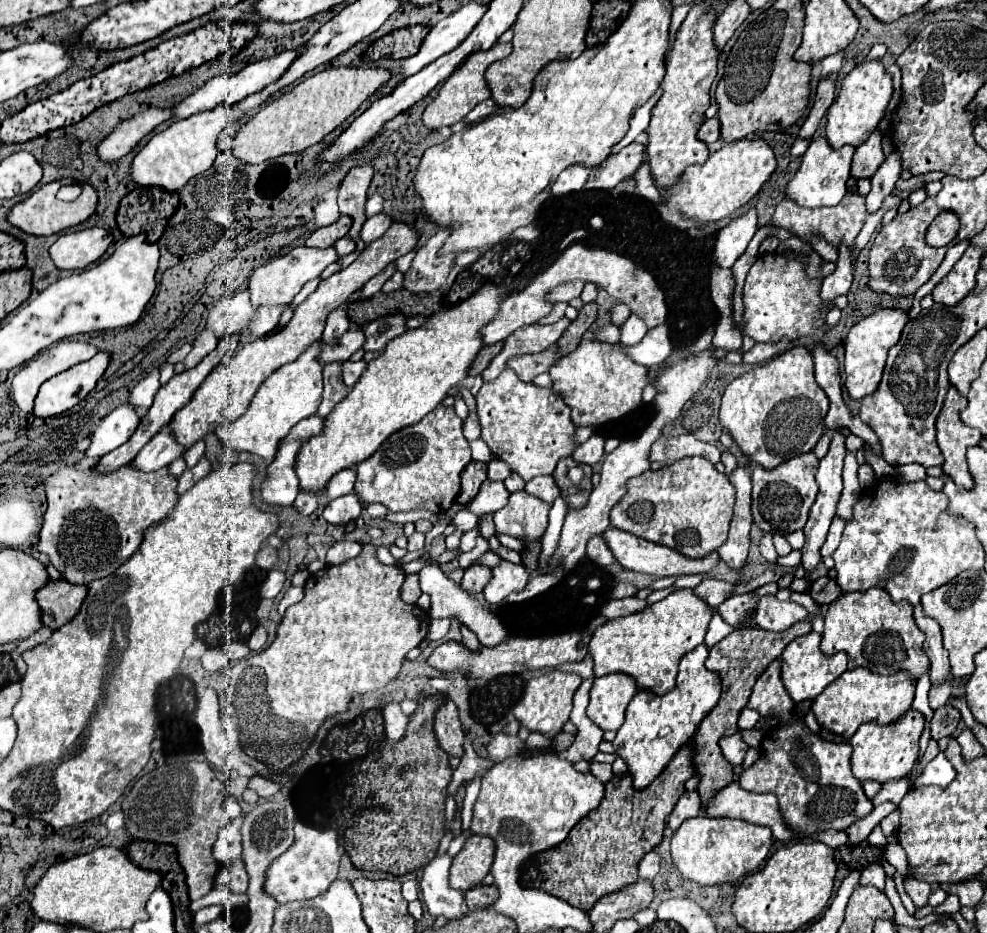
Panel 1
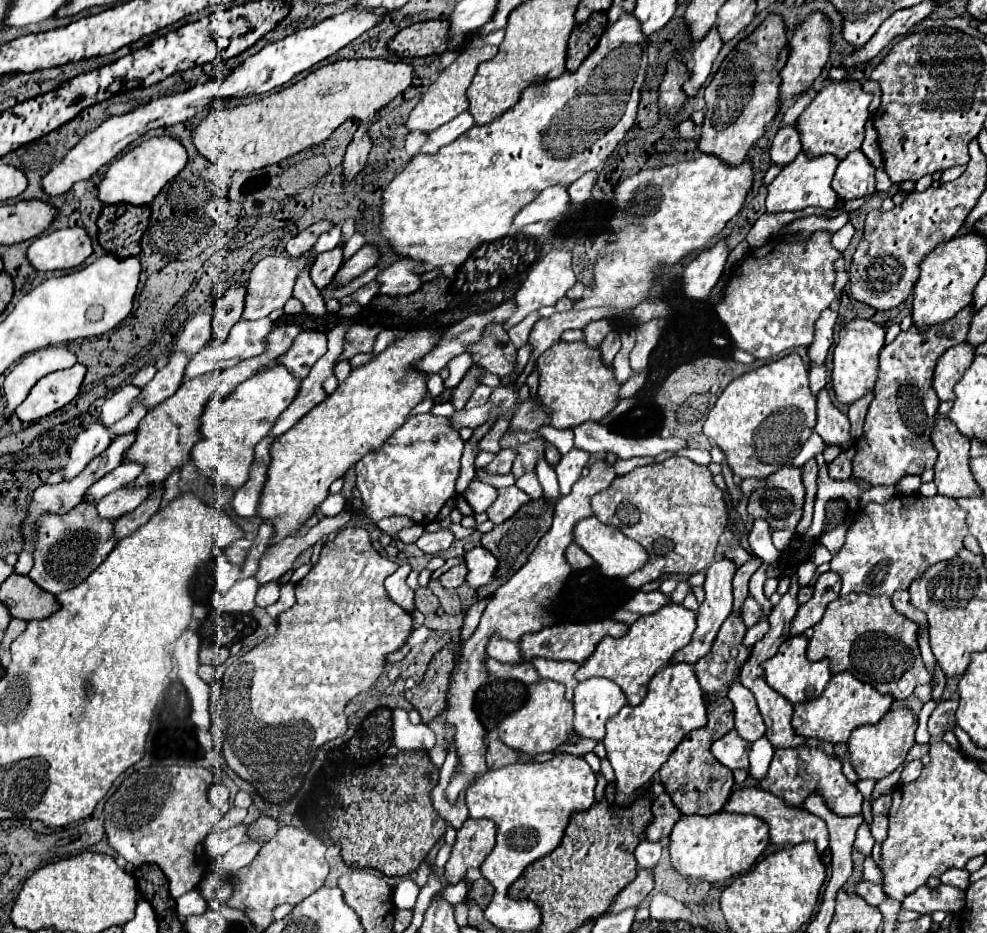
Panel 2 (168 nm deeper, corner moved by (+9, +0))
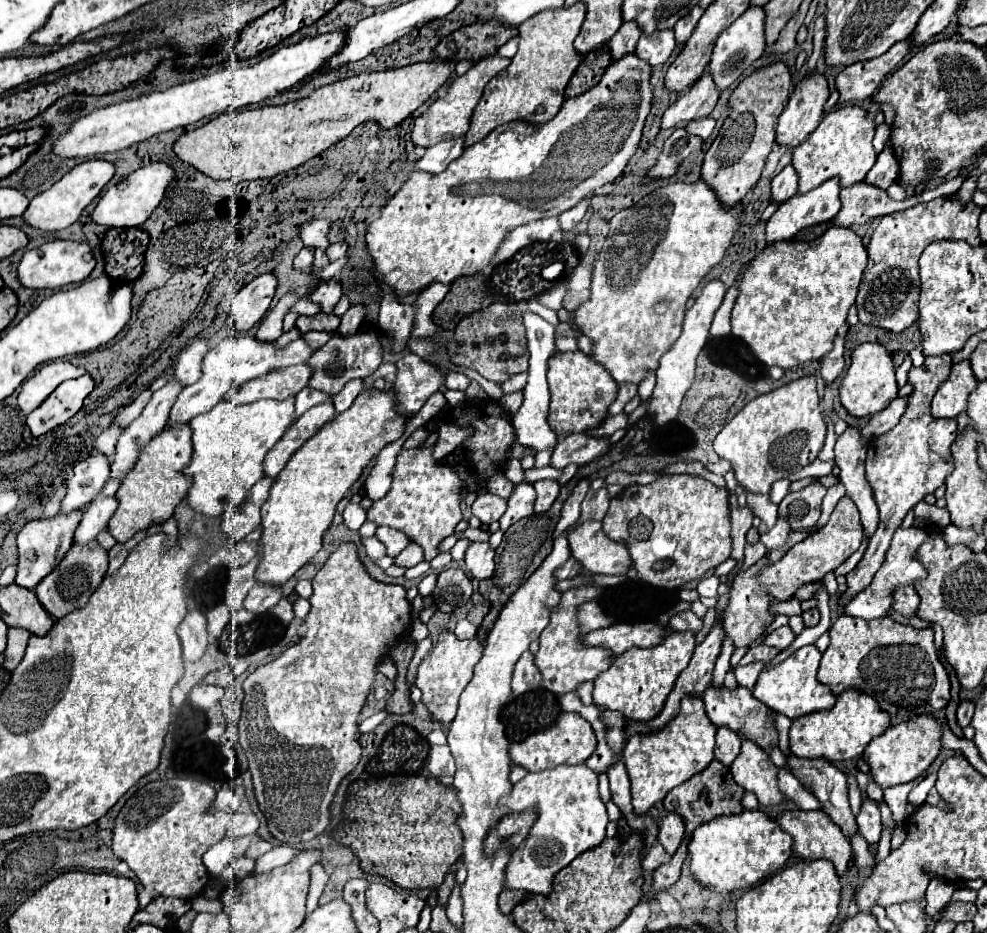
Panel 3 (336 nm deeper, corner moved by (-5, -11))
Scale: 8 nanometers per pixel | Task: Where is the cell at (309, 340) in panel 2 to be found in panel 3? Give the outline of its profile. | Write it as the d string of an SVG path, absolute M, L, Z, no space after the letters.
M300 362L284 368L282 372L270 372L266 376L260 376L258 380L250 380L250 384L244 384L238 392L230 392L226 400L234 404L248 404L264 398L284 400L286 396L298 394L302 388L306 388L312 372L314 370L308 362Z

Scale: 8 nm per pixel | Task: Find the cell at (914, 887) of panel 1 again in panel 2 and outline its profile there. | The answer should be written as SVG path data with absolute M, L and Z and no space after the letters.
M922 885L902 901L902 907L916 913L934 913L934 911L958 913L964 909L964 897L966 893L962 889L950 885L940 885L936 887L936 891Z

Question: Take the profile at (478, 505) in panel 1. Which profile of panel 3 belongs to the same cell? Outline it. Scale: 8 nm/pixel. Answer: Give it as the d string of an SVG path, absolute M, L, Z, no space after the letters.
M480 494L474 504L472 504L472 514L476 518L480 518L482 524L492 524L492 522L498 522L500 516L504 514L506 510L506 500L496 496L496 494Z

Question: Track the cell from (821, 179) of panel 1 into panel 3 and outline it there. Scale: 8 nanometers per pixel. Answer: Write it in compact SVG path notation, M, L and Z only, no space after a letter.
M830 178L826 182L822 182L818 188L806 192L806 194L794 194L792 198L788 198L786 202L780 204L780 208L774 212L774 216L768 220L766 226L766 238L768 244L778 242L778 240L790 240L798 234L798 230L820 224L820 222L828 222L832 220L838 212L840 212L840 178Z

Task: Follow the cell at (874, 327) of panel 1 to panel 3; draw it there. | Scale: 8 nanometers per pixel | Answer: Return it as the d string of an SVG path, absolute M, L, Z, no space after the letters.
M864 342L854 348L852 364L846 370L840 382L840 402L848 410L850 416L864 418L884 410L898 394L898 384L894 378L894 364L890 352L876 342Z

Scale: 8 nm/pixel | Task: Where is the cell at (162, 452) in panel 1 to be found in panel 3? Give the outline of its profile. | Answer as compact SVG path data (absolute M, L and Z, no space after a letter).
M98 494L96 500L86 508L86 512L82 516L82 522L74 532L74 542L76 544L86 544L86 542L94 540L96 534L106 528L108 520L116 512L116 508L118 508L118 498L116 496Z

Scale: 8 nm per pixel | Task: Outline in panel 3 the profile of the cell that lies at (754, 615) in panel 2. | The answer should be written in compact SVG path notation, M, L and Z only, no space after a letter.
M782 626L782 628L774 630L774 632L770 632L770 634L766 636L764 644L776 646L776 648L784 650L784 648L788 648L788 646L792 644L792 640L794 640L794 632L790 630L790 626Z

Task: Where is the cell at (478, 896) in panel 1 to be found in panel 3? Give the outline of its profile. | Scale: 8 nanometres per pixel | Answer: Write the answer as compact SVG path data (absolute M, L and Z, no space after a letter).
M504 888L504 890L500 892L500 898L498 898L500 912L508 916L508 914L512 912L512 908L524 898L524 894L526 894L526 892L518 892L518 890L508 890L508 888Z

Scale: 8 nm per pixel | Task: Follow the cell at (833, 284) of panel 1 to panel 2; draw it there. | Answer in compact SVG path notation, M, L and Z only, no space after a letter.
M848 221L840 231L836 231L836 233L832 235L832 245L836 245L836 249L844 251L844 249L850 245L852 235L854 235L854 223Z

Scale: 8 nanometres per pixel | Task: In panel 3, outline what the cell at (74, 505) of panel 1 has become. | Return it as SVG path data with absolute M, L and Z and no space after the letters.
M94 540L92 544L86 544L86 546L72 544L72 548L62 558L62 562L54 568L54 572L50 572L38 584L36 596L38 596L40 604L58 620L58 618L66 616L68 612L72 612L76 608L82 608L88 602L90 594L104 580L106 570L108 570L108 552L98 544L98 540Z

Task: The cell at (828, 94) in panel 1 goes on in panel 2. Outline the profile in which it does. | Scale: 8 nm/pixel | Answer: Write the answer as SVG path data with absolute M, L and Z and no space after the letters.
M796 125L784 127L776 133L772 147L770 147L770 163L772 165L780 165L786 167L788 163L792 163L796 159L796 155L800 153L802 145L800 145L800 135L796 131Z

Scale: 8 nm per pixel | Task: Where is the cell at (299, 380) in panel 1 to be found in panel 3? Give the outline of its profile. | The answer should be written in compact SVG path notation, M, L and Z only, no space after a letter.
M288 396L286 400L258 400L244 406L222 400L210 412L190 420L194 456L190 466L184 468L192 478L188 490L190 506L206 516L218 516L228 508L240 506L242 500L246 500L248 490L264 476L264 456L294 420L294 396Z

